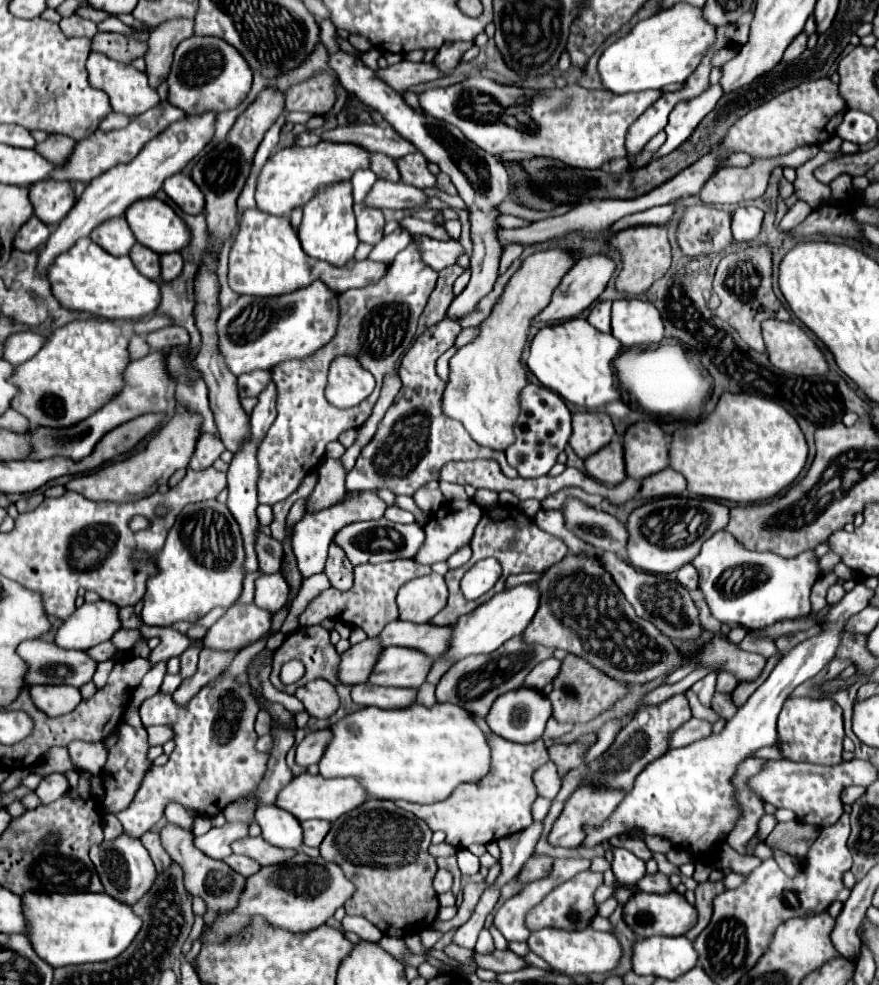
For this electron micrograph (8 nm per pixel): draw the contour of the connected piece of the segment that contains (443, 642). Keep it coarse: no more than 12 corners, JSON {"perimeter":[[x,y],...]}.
{"perimeter":[[392,621],[384,647],[420,649],[438,659],[450,645],[450,627]]}

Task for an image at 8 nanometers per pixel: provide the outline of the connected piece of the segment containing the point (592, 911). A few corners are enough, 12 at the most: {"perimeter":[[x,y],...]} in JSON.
{"perimeter":[[582,871],[548,893],[526,927],[586,929],[602,873]]}

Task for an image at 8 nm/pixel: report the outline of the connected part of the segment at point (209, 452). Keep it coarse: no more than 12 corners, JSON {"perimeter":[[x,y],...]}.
{"perimeter":[[202,433],[190,459],[194,471],[210,467],[222,453],[220,437]]}

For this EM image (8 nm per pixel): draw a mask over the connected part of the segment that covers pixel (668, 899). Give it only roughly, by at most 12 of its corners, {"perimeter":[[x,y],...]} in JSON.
{"perimeter":[[636,891],[624,921],[638,937],[684,935],[698,913],[680,893]]}

